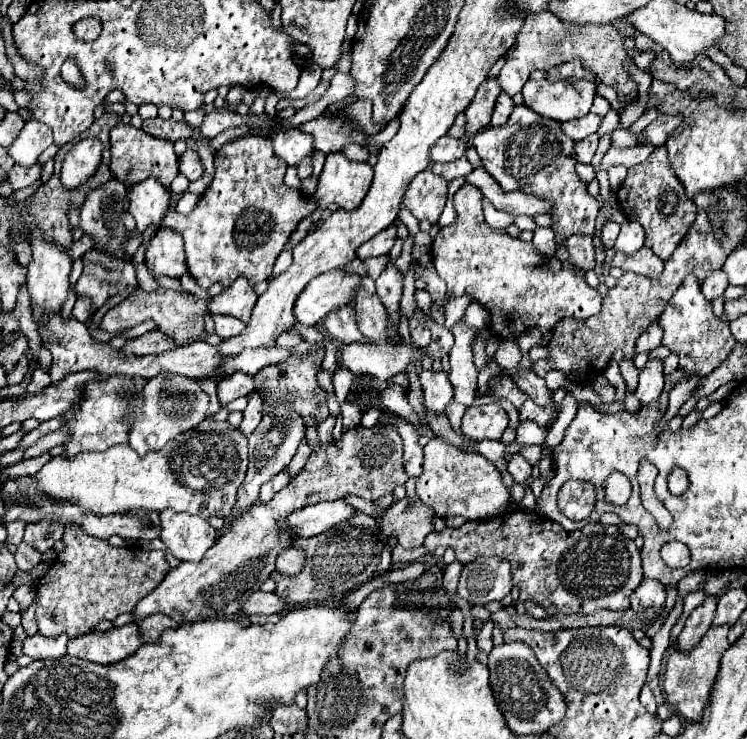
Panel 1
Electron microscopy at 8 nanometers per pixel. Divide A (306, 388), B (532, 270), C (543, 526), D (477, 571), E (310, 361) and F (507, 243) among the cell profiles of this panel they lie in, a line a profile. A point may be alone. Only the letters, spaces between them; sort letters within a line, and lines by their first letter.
A E
B F
C
D

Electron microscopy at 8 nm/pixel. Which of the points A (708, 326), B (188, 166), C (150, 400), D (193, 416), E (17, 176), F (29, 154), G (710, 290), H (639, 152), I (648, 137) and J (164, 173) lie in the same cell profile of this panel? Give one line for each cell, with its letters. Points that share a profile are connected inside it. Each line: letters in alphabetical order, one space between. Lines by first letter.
A
B
C D
E
F
G
H
I
J

